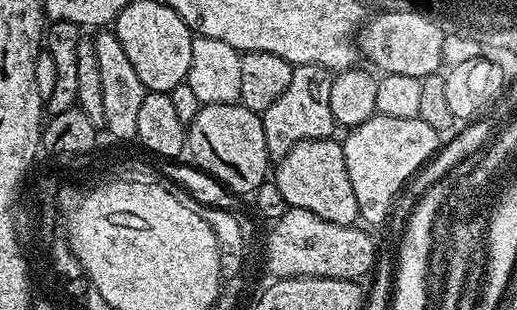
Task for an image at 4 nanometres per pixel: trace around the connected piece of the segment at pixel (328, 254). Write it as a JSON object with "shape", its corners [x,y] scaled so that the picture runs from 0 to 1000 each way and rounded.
{"shape":[[[557,671],[540,713],[522,729],[524,755],[516,765],[516,868],[534,897],[549,894],[663,894],[669,906],[694,906],[716,884],[727,861],[729,806],[725,777],[708,752],[708,735],[694,739],[692,723],[654,726],[625,713],[605,681]]]}

